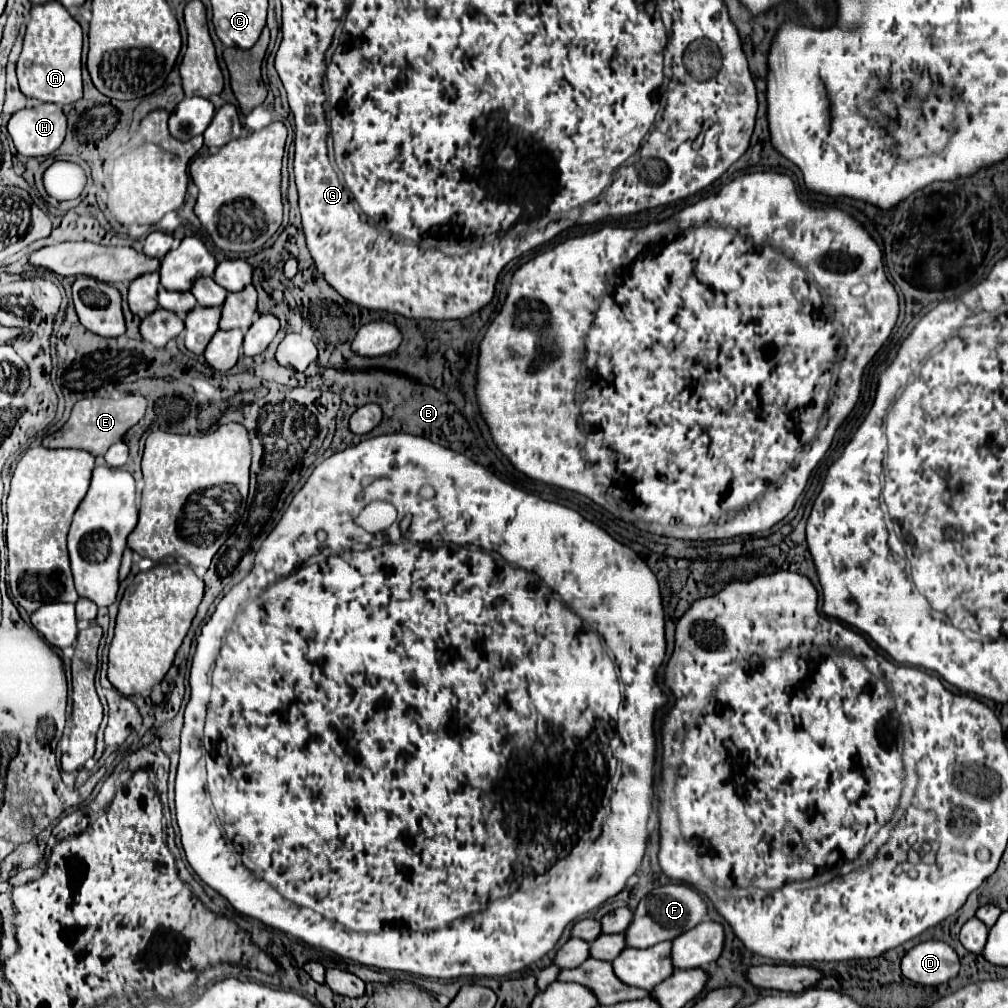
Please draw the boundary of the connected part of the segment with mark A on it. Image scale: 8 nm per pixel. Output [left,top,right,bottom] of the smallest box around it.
[17,1,83,105]

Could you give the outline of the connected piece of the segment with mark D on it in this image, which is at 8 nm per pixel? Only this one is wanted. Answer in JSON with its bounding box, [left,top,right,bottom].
[901,941,959,985]

